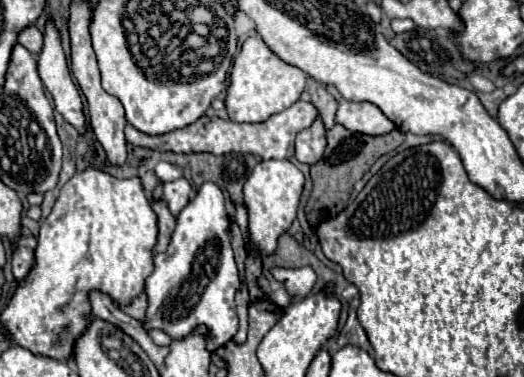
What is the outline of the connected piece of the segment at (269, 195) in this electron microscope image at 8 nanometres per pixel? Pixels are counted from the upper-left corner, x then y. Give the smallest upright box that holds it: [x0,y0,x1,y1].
[243,160,303,256]

